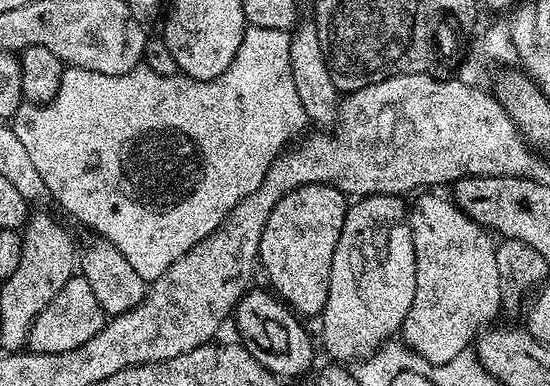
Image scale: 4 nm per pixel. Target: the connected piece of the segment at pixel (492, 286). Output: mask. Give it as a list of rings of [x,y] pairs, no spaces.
[[[424,191],[419,194],[420,197],[413,205],[410,205],[408,222],[412,224],[412,238],[414,239],[414,251],[416,252],[416,290],[414,291],[414,303],[410,307],[410,311],[406,315],[402,326],[402,340],[417,357],[426,359],[432,365],[441,365],[442,363],[450,363],[450,359],[454,359],[459,353],[465,352],[473,344],[477,333],[496,317],[496,312],[501,312],[500,304],[500,284],[498,283],[498,259],[496,258],[496,245],[492,241],[493,234],[478,222],[473,221],[463,209],[457,207],[455,201],[447,196],[439,197],[439,192]]]

